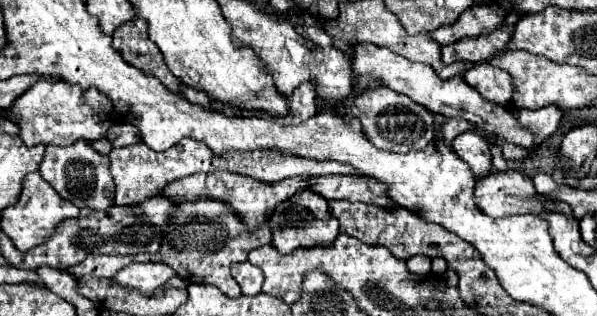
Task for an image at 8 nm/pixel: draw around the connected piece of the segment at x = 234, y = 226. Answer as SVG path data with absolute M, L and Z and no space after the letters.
M202 199L192 205L176 205L176 219L172 219L172 227L168 227L168 235L164 237L164 245L158 253L138 253L138 255L90 255L84 263L68 269L74 277L94 275L94 277L112 277L116 271L130 263L164 263L172 267L172 271L184 279L186 283L208 283L218 287L228 297L238 297L240 287L234 281L230 269L238 261L246 261L248 253L260 245L270 243L270 227L262 227L260 231L248 233L244 225L224 203L216 203L212 199Z

